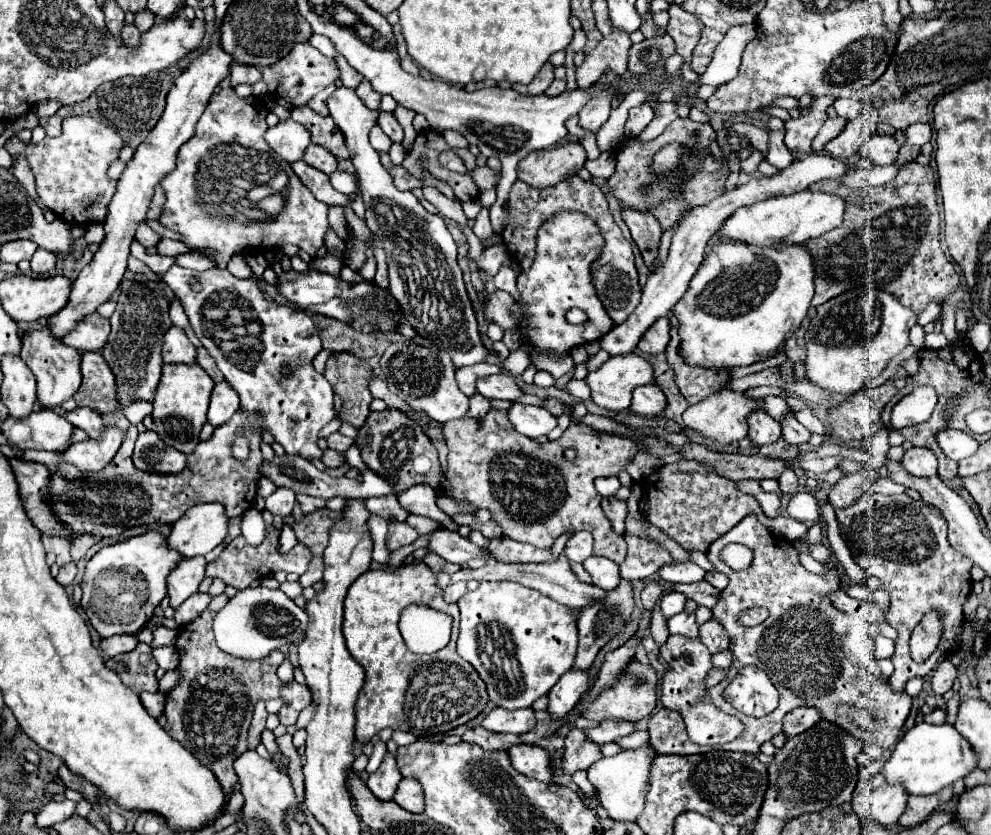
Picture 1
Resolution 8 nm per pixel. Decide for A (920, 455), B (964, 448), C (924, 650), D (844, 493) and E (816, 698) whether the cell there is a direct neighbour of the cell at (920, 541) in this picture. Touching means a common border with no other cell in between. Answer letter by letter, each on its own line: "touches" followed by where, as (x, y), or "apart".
A: apart
B: apart
C: touches (938, 642)
D: touches (855, 502)
E: touches (894, 690)

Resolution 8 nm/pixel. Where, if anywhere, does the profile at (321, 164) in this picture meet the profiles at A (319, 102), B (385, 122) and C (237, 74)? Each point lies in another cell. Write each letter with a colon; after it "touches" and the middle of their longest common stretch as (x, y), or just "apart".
A: apart
B: apart
C: apart

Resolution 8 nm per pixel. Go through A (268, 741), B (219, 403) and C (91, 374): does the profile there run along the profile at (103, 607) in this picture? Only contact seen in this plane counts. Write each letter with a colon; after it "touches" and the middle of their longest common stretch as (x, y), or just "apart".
A: apart
B: apart
C: apart

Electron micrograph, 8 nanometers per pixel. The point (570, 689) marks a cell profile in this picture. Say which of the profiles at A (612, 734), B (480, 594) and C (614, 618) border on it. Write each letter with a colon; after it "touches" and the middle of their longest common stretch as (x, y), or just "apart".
A: apart
B: touches (558, 680)
C: touches (579, 669)

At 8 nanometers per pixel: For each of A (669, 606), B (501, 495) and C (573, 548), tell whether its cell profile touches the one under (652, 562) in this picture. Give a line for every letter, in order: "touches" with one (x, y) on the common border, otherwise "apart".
A: apart
B: touches (626, 548)
C: apart

